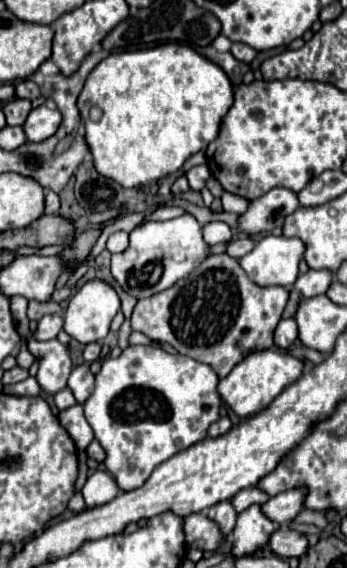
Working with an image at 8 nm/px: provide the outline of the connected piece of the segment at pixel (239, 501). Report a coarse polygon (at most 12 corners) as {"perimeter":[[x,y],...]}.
{"perimeter":[[245,488],[231,502],[237,512],[271,496],[261,488]]}

